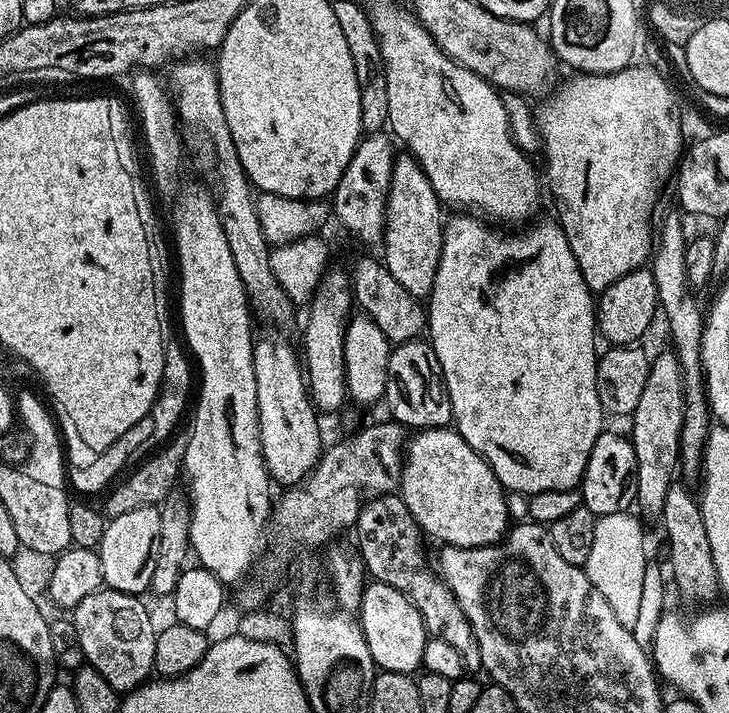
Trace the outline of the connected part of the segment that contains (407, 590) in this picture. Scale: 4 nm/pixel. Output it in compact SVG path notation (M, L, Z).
M399 494L384 496L384 502L369 506L364 504L360 516L356 520L354 532L360 535L358 551L364 561L364 571L372 580L381 580L386 586L394 586L394 590L402 590L414 602L418 614L422 614L422 622L426 626L429 637L437 636L462 654L462 662L469 673L479 673L482 668L482 650L478 650L478 638L474 638L474 630L470 626L470 618L462 614L462 606L458 606L458 598L443 580L437 569L428 565L428 556L424 553L426 537L421 532L418 522L406 510L406 502Z

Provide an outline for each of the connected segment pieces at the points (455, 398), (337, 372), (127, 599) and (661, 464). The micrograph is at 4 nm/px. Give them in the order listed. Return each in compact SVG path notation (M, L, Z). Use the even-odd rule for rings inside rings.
M452 214L452 217L449 215L444 226L441 260L438 262L431 293L426 300L426 336L434 354L438 354L438 366L442 366L446 390L452 403L452 424L455 431L459 432L460 437L492 467L498 482L509 493L531 494L551 488L554 490L576 488L580 479L584 477L590 450L594 450L594 442L606 428L604 424L606 413L602 402L599 401L596 385L598 329L594 293L586 286L580 273L578 258L574 258L574 250L570 250L570 242L566 242L566 234L560 229L559 223L555 219L538 220L529 223L525 227L529 228L521 236L511 236L508 232L499 232L496 229L499 227L475 215Z
M329 269L316 288L308 305L308 318L304 328L302 364L306 369L306 383L317 413L336 412L349 399L344 365L344 331L348 328L350 308L354 299L349 275L344 271Z
M104 586L99 592L82 598L70 612L71 622L78 630L78 642L82 642L85 661L121 694L139 688L154 670L154 642L158 630L142 601L140 596Z
M667 350L651 359L649 376L642 390L640 401L630 415L634 446L637 509L652 520L657 519L666 500L666 493L679 467L681 426L684 421L684 379L675 351Z

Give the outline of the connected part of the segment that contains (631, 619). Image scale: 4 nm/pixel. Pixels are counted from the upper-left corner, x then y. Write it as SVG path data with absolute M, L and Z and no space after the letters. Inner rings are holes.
M632 514L618 516L601 516L594 526L594 543L590 546L590 558L582 565L594 590L610 602L610 610L614 610L618 622L631 628L637 621L638 609L641 606L643 568L646 554L636 543L640 540L640 524Z

